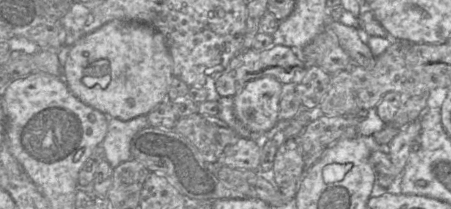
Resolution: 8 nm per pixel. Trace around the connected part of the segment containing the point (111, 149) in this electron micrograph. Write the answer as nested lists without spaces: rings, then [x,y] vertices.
[[[106,115],[108,129],[102,146],[105,151],[105,159],[114,169],[123,162],[132,159],[130,144],[132,138],[140,130],[149,126],[146,115],[140,115],[130,120],[120,120]]]

